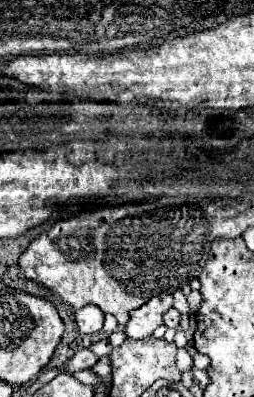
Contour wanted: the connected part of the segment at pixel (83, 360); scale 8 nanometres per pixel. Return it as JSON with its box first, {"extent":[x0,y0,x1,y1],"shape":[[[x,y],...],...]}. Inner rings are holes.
{"extent":[66,349,98,373],"shape":[[[80,349],[80,351],[66,363],[66,367],[68,367],[68,373],[74,373],[74,371],[78,371],[78,369],[92,367],[96,361],[98,361],[98,357],[96,357],[90,349]]]}

